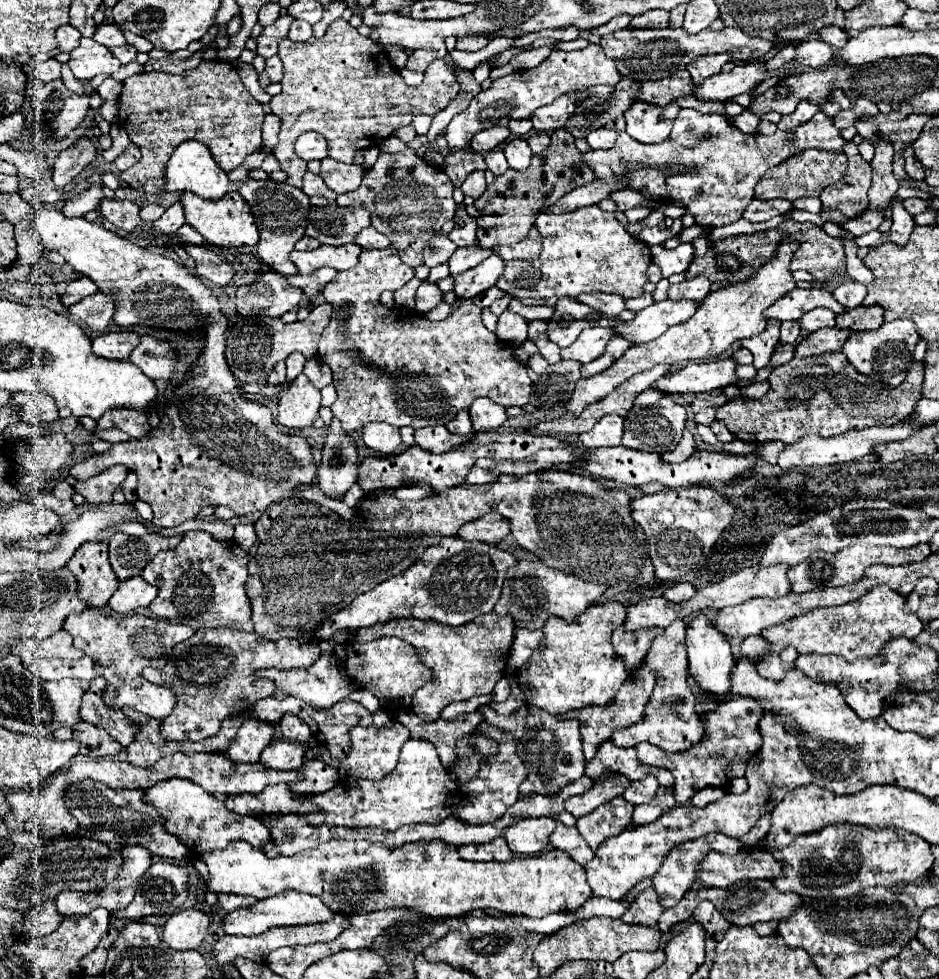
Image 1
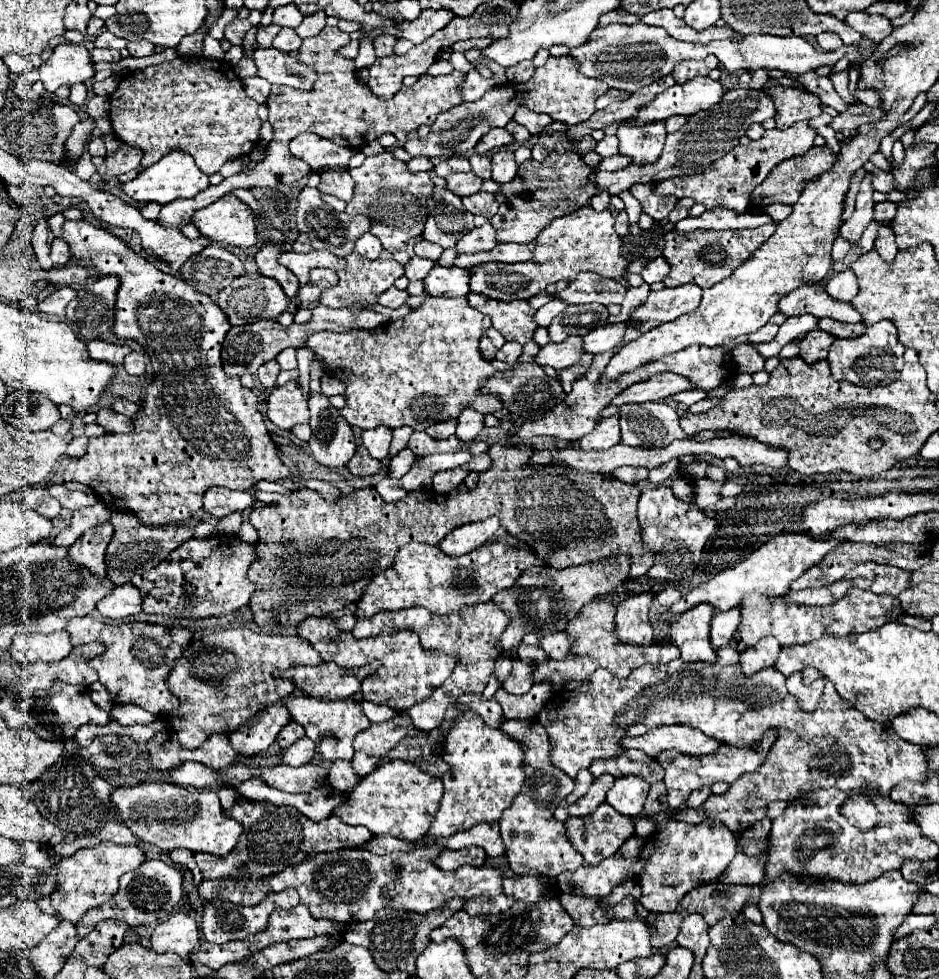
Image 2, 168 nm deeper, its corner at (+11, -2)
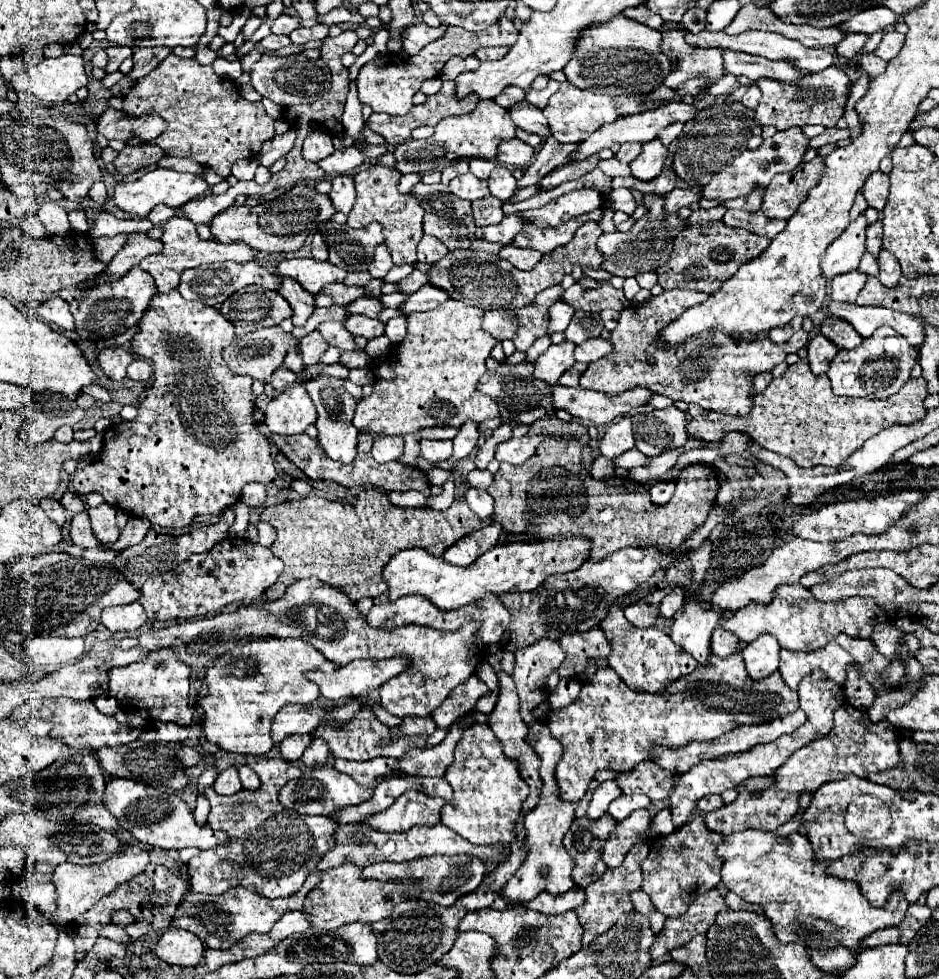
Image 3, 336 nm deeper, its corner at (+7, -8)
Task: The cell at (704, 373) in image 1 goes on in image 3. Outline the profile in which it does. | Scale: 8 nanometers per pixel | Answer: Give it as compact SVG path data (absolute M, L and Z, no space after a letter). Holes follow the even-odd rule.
M553 385L553 409L563 409L573 417L591 421L595 425L607 425L615 417L621 417L635 407L647 405L651 395L653 393L643 387L633 387L621 395L609 395L583 387Z

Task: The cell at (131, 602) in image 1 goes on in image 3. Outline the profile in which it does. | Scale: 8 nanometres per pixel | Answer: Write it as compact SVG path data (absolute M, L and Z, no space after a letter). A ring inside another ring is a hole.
M139 601L129 603L129 605L117 605L117 607L107 607L101 613L101 623L109 631L135 631L147 621L147 615L141 607Z

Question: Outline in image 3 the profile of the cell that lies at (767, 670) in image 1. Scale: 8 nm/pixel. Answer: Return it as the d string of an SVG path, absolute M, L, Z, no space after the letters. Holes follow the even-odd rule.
M765 633L759 639L755 639L753 643L749 643L741 651L749 677L759 681L759 679L765 679L767 675L775 673L777 665L779 665L779 651L781 651L781 647L779 647L777 639L769 633Z

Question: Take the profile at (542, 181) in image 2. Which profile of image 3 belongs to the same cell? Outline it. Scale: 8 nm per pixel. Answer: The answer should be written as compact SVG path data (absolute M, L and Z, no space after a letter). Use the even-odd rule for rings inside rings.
M591 211L587 215L579 215L569 219L567 223L561 223L557 227L549 227L549 229L539 229L533 223L527 223L525 229L521 233L515 235L513 243L517 247L529 247L529 249L537 249L543 255L549 255L551 251L555 251L557 247L569 243L577 231L577 227L581 227L587 221L601 221L603 211Z

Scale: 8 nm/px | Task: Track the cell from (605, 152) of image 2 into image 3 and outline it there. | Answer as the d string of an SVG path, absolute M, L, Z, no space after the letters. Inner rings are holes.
M625 143L625 145L621 145L621 149L615 157L621 163L631 163L639 153L641 153L641 143Z

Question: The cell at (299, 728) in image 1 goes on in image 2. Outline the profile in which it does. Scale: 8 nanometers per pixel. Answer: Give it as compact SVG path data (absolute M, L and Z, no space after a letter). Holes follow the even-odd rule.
M291 721L289 725L285 725L283 729L281 729L281 733L279 733L279 737L277 737L277 743L279 743L279 747L289 747L289 745L293 745L299 737L303 737L305 735L305 731L303 731L303 727L299 725L299 723L295 723L295 721Z

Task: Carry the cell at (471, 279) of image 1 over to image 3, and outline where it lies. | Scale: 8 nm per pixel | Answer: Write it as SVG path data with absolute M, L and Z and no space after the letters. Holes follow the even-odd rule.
M423 285L417 293L409 295L407 301L399 307L403 315L411 315L415 311L431 311L433 307L445 303L449 299L449 295L433 285Z

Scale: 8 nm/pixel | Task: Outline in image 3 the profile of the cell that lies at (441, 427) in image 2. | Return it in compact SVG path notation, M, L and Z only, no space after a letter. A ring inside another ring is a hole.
M427 427L425 431L419 431L417 433L417 437L419 439L441 439L441 441L445 441L445 439L453 439L455 435L457 435L457 427Z

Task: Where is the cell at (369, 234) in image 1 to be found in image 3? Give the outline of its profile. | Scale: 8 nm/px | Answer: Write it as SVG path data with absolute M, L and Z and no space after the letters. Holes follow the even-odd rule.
M379 245L379 247L375 249L373 263L369 265L369 273L371 273L371 277L375 277L375 279L383 279L391 267L393 267L393 261L391 261L389 249L387 249L385 245Z

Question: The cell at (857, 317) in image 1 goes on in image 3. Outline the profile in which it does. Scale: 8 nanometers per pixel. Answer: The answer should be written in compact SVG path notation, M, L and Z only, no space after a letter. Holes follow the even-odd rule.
M833 315L823 321L821 335L835 343L837 349L853 349L863 341L863 337L849 323L845 323L845 319L837 319Z

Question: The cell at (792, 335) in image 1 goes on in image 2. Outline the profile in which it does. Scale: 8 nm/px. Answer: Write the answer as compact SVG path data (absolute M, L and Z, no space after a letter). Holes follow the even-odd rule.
M751 343L735 345L731 349L731 357L737 373L757 373L765 365L765 359L759 355L759 351Z

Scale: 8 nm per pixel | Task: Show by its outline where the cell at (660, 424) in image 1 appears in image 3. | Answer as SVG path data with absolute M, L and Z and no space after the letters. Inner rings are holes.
M677 407L653 409L633 415L635 447L647 455L657 457L667 449L681 447L687 441L687 415Z

